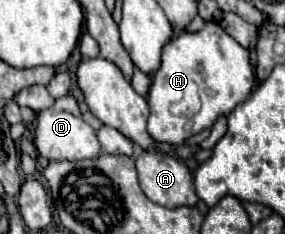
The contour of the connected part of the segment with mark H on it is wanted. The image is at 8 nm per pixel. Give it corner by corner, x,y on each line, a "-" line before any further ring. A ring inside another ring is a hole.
216,20
204,22
204,28
198,32
180,32
170,38
170,42
162,50
162,66
156,70
152,78
152,86
148,92
150,104
150,118
148,118
148,132
156,142
168,142
180,146
186,138
212,128
220,116
228,116
238,104
246,102
252,86
254,86
254,68
250,64
250,52
240,46
-
172,106
200,106
198,112
172,112

